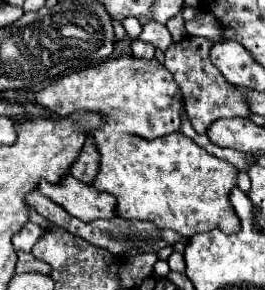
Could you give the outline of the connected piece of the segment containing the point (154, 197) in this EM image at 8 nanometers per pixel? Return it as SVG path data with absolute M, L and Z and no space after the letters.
M133 55L107 59L97 67L89 67L89 69L59 77L47 89L41 89L39 93L35 93L35 99L39 105L47 107L59 117L69 117L71 113L77 113L81 109L101 113L105 125L102 129L92 132L97 149L101 153L101 167L93 187L97 191L111 193L117 199L119 217L153 221L157 227L173 229L185 237L193 237L195 233L211 231L215 227L227 235L237 233L241 229L241 221L229 201L231 191L237 187L239 169L229 165L223 159L213 157L183 133L175 133L181 127L181 115L185 111L183 97L179 93L179 87L173 75L157 59L137 59Z

